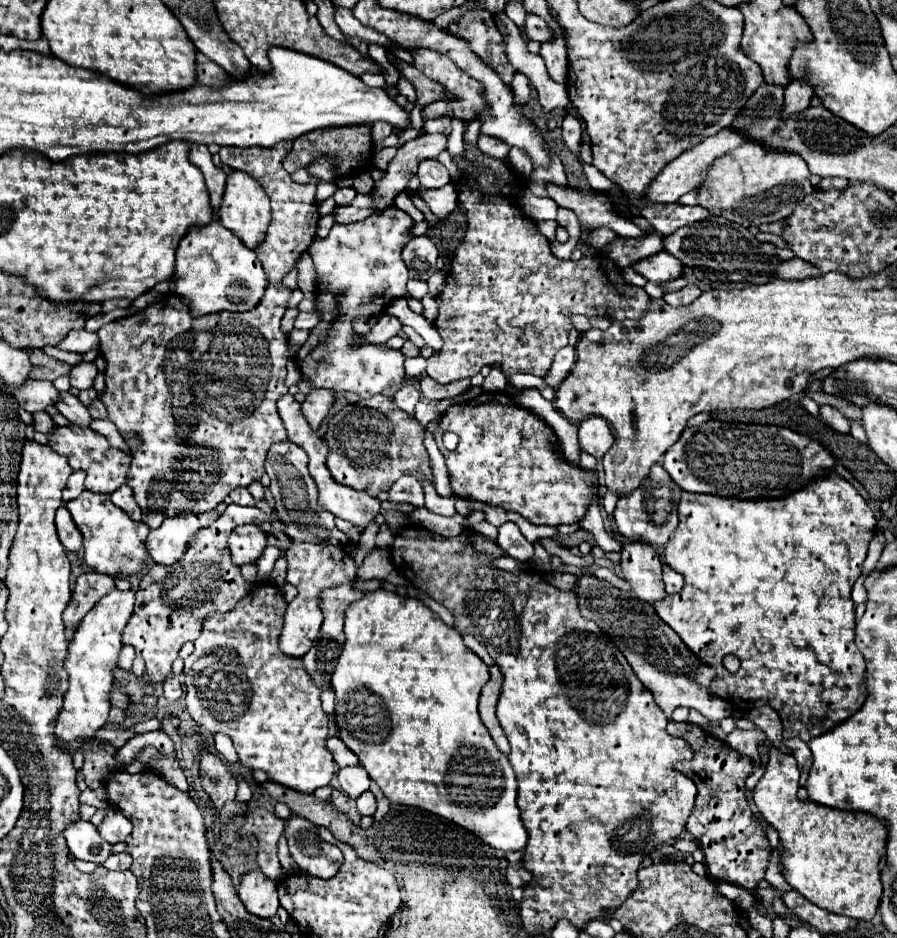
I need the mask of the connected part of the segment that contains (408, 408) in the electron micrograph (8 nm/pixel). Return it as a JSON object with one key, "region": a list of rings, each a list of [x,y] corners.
{"region":[[[405,384],[397,394],[395,394],[395,398],[393,398],[393,402],[401,408],[401,410],[405,410],[407,414],[413,414],[413,410],[415,410],[415,404],[419,402],[419,398],[421,398],[421,392],[415,388],[415,386],[411,386],[411,384]]]}

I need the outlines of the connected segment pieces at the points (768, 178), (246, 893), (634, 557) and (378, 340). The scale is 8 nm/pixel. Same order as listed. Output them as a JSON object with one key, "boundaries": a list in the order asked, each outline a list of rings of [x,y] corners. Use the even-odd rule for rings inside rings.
{"boundaries":[[[[743,142],[739,148],[715,158],[707,170],[707,178],[697,188],[697,204],[709,210],[713,216],[725,216],[729,222],[749,226],[761,226],[767,222],[785,220],[795,204],[805,194],[813,192],[811,172],[801,156],[789,152],[767,152],[759,144]]],[[[259,868],[241,876],[237,896],[247,908],[247,912],[259,918],[271,918],[279,910],[277,882],[267,878]]],[[[627,542],[621,550],[621,572],[623,578],[631,584],[635,596],[643,602],[663,600],[665,588],[661,580],[661,558],[655,548],[649,544]]],[[[383,312],[377,320],[377,324],[371,328],[369,334],[361,334],[361,342],[367,342],[367,344],[385,344],[389,338],[397,336],[399,330],[403,328],[403,324],[393,318],[391,314]]]]}

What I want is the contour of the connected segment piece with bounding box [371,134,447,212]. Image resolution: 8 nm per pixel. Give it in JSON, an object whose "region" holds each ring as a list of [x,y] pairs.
{"region":[[[421,134],[415,140],[403,144],[395,158],[385,168],[385,174],[379,182],[373,184],[371,196],[373,196],[373,210],[383,212],[393,206],[395,196],[401,194],[411,180],[413,174],[417,174],[417,166],[421,160],[437,158],[447,144],[447,136],[443,134]]]}

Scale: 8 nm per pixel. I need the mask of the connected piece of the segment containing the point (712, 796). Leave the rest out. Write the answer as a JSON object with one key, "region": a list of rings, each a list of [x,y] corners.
{"region":[[[669,722],[667,732],[675,738],[687,740],[695,752],[689,762],[677,764],[675,770],[683,772],[697,786],[697,800],[685,828],[695,840],[699,840],[697,844],[703,848],[709,876],[747,888],[747,860],[769,860],[771,852],[765,830],[745,798],[745,780],[755,770],[753,760],[729,748],[725,742],[717,740],[695,724]]]}

